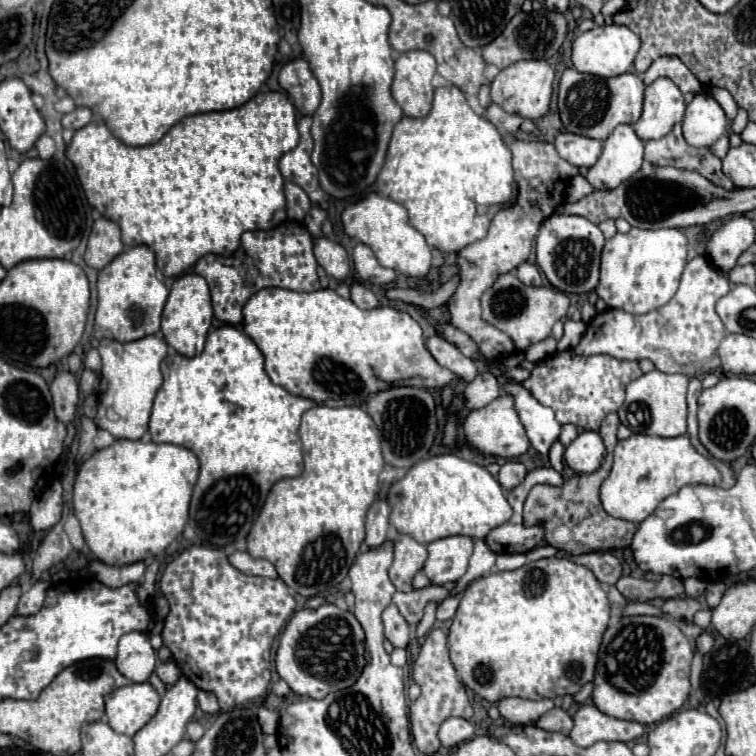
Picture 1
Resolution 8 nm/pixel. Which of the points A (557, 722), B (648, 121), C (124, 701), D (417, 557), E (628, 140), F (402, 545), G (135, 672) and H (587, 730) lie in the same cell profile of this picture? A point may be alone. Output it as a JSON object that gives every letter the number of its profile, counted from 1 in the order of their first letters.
{"A":1,"B":2,"C":3,"D":4,"E":5,"F":4,"G":6,"H":7}

